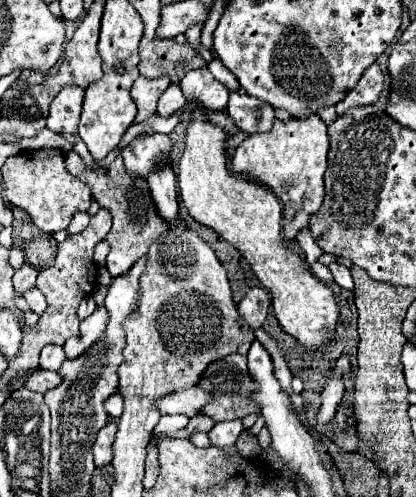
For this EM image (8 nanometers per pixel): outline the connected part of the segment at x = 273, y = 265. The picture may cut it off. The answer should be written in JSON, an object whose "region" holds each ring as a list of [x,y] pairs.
{"region":[[[193,110],[193,120],[185,136],[185,152],[179,162],[179,188],[181,200],[189,214],[203,226],[223,236],[241,256],[249,262],[251,270],[271,294],[273,314],[287,334],[299,340],[307,350],[315,350],[327,344],[329,336],[335,336],[335,320],[339,308],[335,296],[327,284],[317,280],[307,264],[281,240],[281,204],[261,184],[249,182],[239,174],[233,174],[225,166],[225,138],[227,130],[213,126],[205,120],[207,110]]]}

